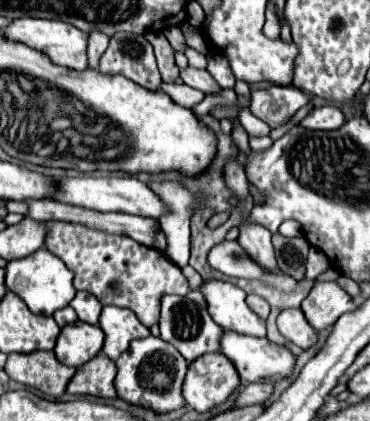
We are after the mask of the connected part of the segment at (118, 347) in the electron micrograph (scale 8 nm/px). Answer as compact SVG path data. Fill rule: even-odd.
M116 306L102 308L100 328L106 334L102 352L110 360L118 360L118 356L124 350L128 350L128 346L134 338L146 338L150 334L150 330L138 322L138 318L132 310L116 308Z

